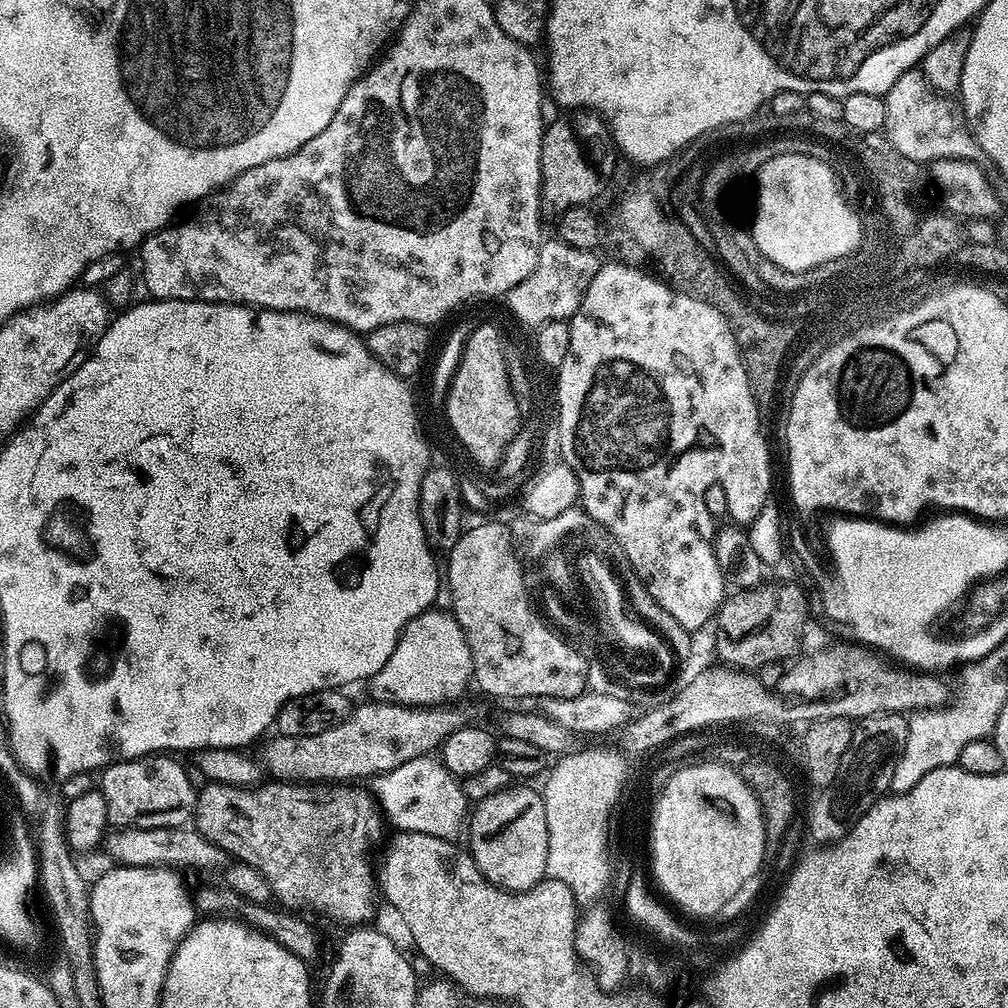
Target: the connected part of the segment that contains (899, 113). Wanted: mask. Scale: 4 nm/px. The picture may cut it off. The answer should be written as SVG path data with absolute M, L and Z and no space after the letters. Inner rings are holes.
M919 67L900 75L898 82L894 82L884 96L884 105L886 122L882 129L883 135L888 135L887 143L906 158L917 160L923 165L933 160L980 162L985 159L984 152L968 129L968 121L957 101L933 92L924 83L924 74Z

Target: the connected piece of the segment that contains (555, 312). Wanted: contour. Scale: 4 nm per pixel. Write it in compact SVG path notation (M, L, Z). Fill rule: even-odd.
M559 238L545 239L538 250L534 270L530 270L530 274L506 294L509 310L532 330L554 320L571 321L578 306L582 306L586 290L590 290L590 282L594 282L594 274L600 269L602 260L596 255L593 249L570 246Z

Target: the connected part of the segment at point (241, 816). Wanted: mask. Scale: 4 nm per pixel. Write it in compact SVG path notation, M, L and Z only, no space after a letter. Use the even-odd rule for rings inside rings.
M272 782L266 788L257 787L249 790L247 787L236 787L209 783L206 787L199 789L196 797L196 810L194 813L194 827L201 832L210 842L214 842L222 851L228 853L229 857L235 858L241 864L248 864L254 870L260 871L265 876L266 882L272 888L272 895L285 909L296 910L299 904L310 904L322 908L328 912L334 920L345 920L348 926L360 926L365 923L364 911L372 904L372 888L374 892L374 868L368 865L364 855L368 852L368 839L372 836L372 823L378 820L378 805L367 791L360 789L360 786L334 786L327 795L322 792L311 792L311 787L301 786L296 782Z

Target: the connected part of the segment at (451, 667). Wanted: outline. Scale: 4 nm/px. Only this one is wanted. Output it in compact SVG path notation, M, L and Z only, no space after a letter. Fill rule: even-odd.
M436 608L415 616L404 627L394 653L387 659L386 665L370 681L370 687L377 701L394 703L408 707L436 707L438 704L451 703L458 700L467 684L473 681L473 654L466 642L465 632L447 611Z

